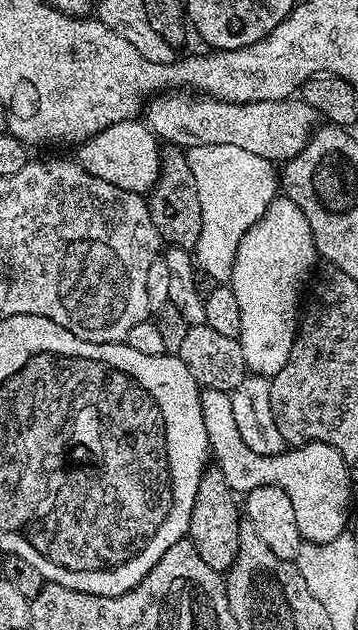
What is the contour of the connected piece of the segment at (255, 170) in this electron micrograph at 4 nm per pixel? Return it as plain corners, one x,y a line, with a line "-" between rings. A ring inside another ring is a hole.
231,145
196,147
187,152
186,158
188,167
192,171
192,179
196,179
196,191
200,195
200,211
202,212
200,239
195,243
192,253
196,258
197,268
201,272
203,269
211,277
211,282
226,283
232,275
236,247
240,247
240,239
244,239
246,232
262,218
264,211
276,196
276,169
268,159
260,155
252,155
252,151
244,151
244,147

